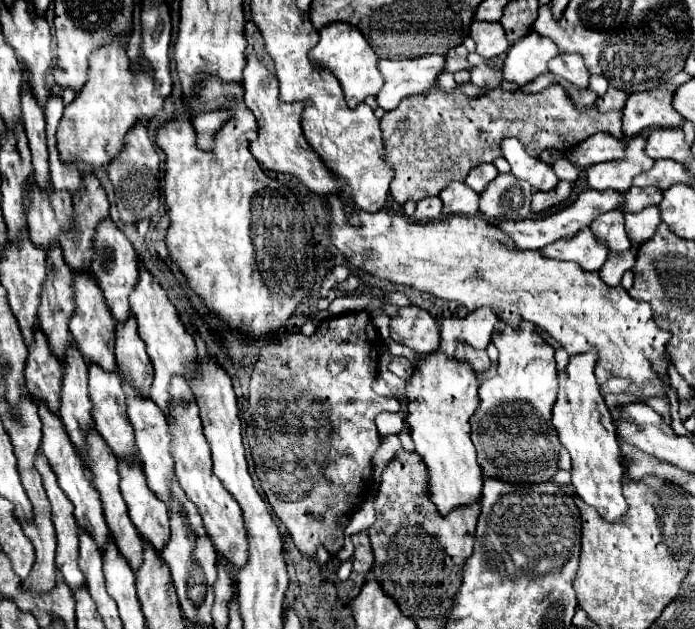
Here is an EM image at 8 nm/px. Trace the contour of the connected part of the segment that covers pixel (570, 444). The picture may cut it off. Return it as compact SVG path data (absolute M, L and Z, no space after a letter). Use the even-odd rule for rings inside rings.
M590 349L582 355L572 355L564 371L558 373L558 399L552 409L552 425L558 431L562 445L572 457L572 485L580 499L596 511L606 521L618 521L624 517L628 505L622 495L622 465L620 465L620 445L616 437L614 419L600 395L594 367L598 363L598 351Z

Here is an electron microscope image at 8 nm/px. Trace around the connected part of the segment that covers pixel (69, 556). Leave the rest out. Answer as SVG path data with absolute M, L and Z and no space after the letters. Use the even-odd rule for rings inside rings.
M44 453L36 455L36 469L42 475L44 489L52 505L52 523L58 539L56 567L62 571L72 591L80 589L84 587L84 575L78 569L78 527L74 519L74 505L60 489L54 471L48 465L48 459L44 459Z

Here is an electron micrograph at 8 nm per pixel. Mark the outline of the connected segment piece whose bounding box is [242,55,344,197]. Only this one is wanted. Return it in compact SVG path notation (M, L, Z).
M248 57L248 65L244 69L244 101L246 107L254 113L256 123L258 123L258 141L250 145L252 155L256 157L258 163L262 163L270 171L278 173L288 173L298 177L310 191L318 195L330 195L330 193L342 193L344 181L338 179L320 159L320 155L310 147L310 143L304 137L302 125L300 125L300 115L304 105L302 103L284 103L278 97L278 79L268 73L268 69L254 57Z

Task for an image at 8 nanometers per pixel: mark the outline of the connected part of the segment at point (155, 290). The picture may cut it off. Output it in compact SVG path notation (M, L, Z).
M140 259L140 275L138 275L138 283L132 291L130 297L130 305L132 305L132 313L138 321L138 333L142 337L142 341L146 343L148 355L152 359L154 365L154 383L150 389L150 399L156 401L156 405L160 405L160 409L168 409L170 405L170 393L168 393L168 381L174 375L182 375L186 379L190 379L196 373L196 345L192 335L186 331L178 309L170 303L168 293L160 287L160 283L148 273L144 261Z

